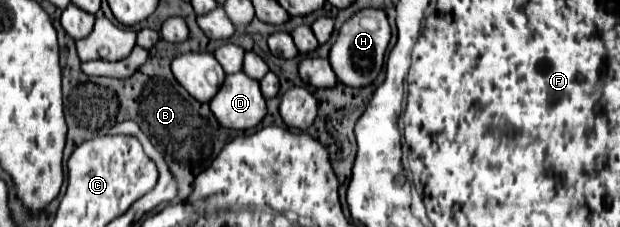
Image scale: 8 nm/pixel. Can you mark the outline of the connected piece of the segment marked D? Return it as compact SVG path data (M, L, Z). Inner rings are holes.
M242 73L226 75L224 85L212 97L210 109L228 129L250 129L266 115L266 101L256 79Z

